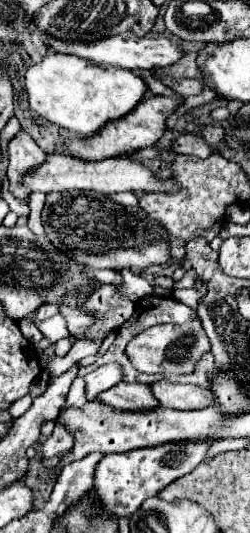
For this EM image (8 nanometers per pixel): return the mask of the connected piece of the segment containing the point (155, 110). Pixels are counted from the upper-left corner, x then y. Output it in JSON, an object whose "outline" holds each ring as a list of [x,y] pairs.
{"outline":[[[149,97],[143,99],[137,109],[133,109],[133,113],[127,113],[121,121],[109,121],[109,125],[105,125],[105,129],[101,129],[101,133],[97,133],[97,137],[89,137],[89,139],[71,139],[65,141],[65,147],[71,155],[75,157],[85,157],[85,161],[101,161],[107,157],[117,157],[121,153],[129,153],[129,151],[139,151],[145,147],[151,147],[159,141],[159,137],[165,133],[167,129],[167,117],[171,113],[175,113],[177,107],[181,107],[183,101],[177,97]]]}

